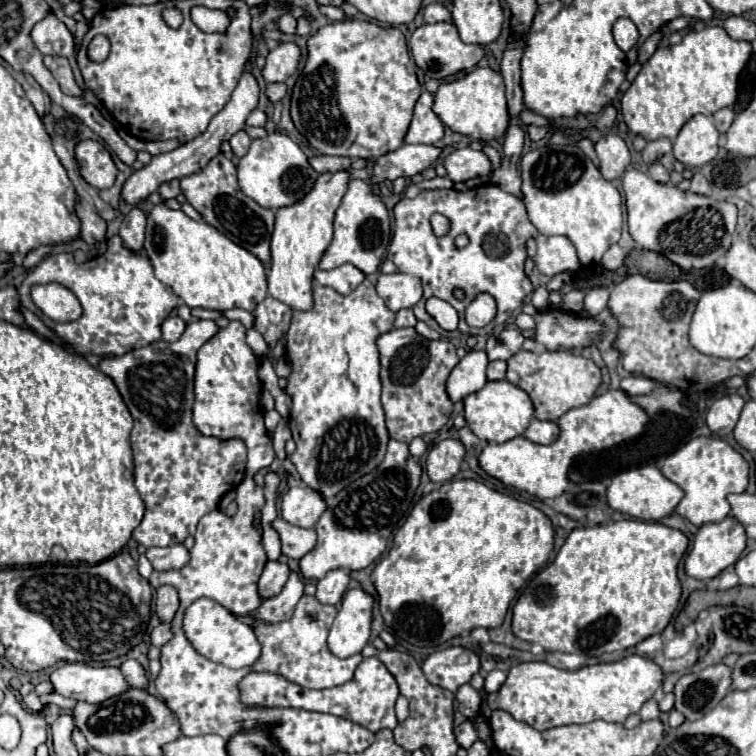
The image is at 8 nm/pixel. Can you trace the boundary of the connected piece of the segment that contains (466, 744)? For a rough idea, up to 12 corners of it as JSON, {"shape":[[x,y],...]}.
{"shape":[[469,721],[455,727],[457,743],[469,749],[477,741],[475,727]]}

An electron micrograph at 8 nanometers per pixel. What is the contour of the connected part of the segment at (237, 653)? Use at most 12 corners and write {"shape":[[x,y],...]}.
{"shape":[[201,598],[185,611],[193,647],[231,669],[251,667],[261,645],[251,627]]}

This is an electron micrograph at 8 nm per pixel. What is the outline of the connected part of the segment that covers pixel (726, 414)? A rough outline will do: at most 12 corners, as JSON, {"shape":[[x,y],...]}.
{"shape":[[719,397],[707,411],[707,427],[725,437],[737,425],[745,401]]}

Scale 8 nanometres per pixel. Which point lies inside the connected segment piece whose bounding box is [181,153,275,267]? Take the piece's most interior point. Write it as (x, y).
(214, 192)

